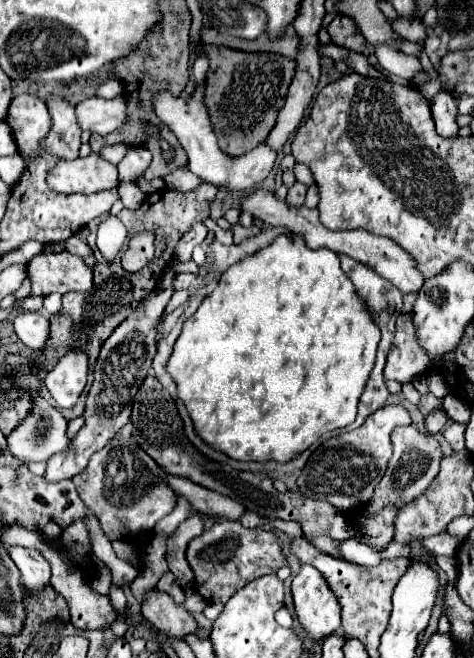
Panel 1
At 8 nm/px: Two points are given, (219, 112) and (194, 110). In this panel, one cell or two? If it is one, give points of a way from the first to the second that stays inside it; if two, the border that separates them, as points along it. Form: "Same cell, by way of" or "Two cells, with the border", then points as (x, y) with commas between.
Two cells, with the border (205, 81), (204, 103), (207, 107), (208, 115), (210, 121), (212, 122), (214, 133), (217, 137), (218, 145), (220, 146), (220, 149), (224, 152)

